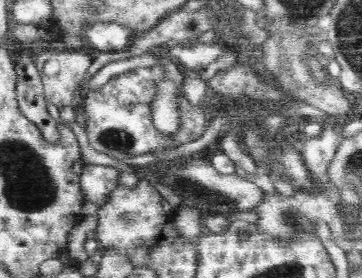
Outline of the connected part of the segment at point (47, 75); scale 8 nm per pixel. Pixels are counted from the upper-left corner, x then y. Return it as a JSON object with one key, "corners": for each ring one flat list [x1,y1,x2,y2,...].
{"corners":[[42,48,35,53,46,100,58,108,74,105,79,99,79,83,93,63,92,57,78,50]]}

